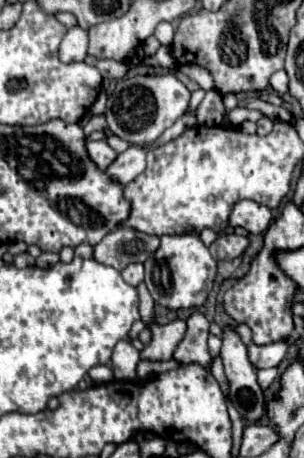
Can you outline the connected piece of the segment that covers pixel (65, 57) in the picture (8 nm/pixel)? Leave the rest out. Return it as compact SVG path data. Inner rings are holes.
M80 27L68 29L66 37L60 43L60 61L62 63L74 63L84 61L88 49L88 33Z

